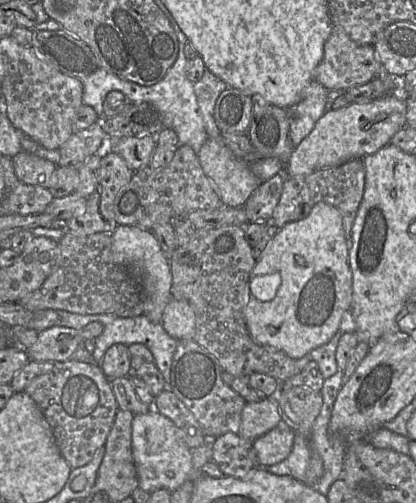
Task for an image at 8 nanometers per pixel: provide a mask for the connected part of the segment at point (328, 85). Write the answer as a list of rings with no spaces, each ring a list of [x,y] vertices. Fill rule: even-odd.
[[[333,25],[324,44],[323,57],[313,71],[313,80],[327,90],[347,90],[371,82],[383,72],[374,47],[354,42],[339,26]]]

